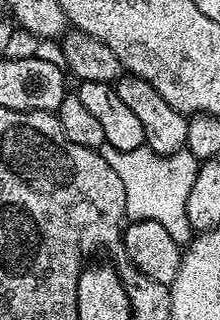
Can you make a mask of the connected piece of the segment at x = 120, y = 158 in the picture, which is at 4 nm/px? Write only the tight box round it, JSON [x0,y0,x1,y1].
[101,146,200,245]

